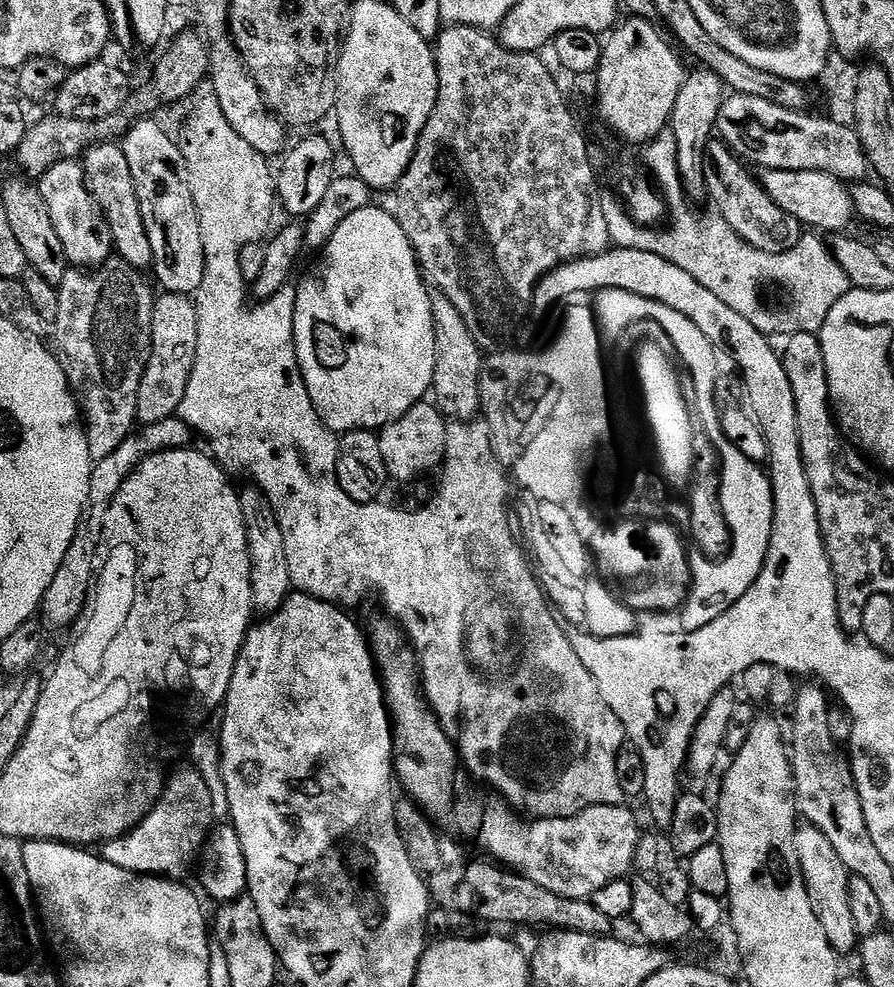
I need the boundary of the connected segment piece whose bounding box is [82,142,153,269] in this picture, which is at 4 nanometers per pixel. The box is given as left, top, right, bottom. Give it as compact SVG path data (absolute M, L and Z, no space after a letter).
M112 142L91 146L85 151L82 167L86 188L93 195L97 209L106 216L107 214L115 216L112 236L110 232L115 253L117 250L121 258L126 260L124 262L133 269L140 268L147 262L149 265L149 262L153 259L153 253L148 238L143 236L141 231L136 232L135 224L138 224L137 219L140 217L139 206L137 196L134 194L128 162L126 162L121 147Z

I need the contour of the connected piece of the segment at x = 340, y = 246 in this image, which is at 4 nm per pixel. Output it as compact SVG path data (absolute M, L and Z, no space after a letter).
M359 206L353 207L352 212L349 216L344 216L342 222L336 225L336 228L332 231L332 236L328 240L323 241L322 249L324 253L320 256L320 261L305 274L300 280L300 285L296 288L296 304L291 305L292 310L292 351L291 355L294 357L294 368L298 373L299 383L302 385L303 395L306 397L307 403L310 405L315 417L333 434L339 434L339 432L356 432L359 428L373 428L373 430L379 430L384 425L389 424L392 420L398 419L403 412L409 412L415 404L421 399L420 396L425 395L426 392L426 365L430 360L430 337L434 332L434 312L430 307L428 309L428 296L424 293L422 288L422 269L416 259L416 253L412 250L412 243L408 241L408 235L402 230L399 220L396 219L395 215L391 211L388 212L384 208L359 208Z

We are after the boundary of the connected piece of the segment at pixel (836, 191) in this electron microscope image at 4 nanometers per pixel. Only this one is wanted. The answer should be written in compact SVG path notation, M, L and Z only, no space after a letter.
M762 168L758 172L761 188L786 214L792 215L801 226L808 224L812 228L821 228L827 234L840 234L851 220L854 220L854 209L851 193L846 189L845 181L818 170L774 170Z

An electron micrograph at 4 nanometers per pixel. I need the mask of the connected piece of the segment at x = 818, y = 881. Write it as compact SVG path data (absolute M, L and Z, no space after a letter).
M804 822L801 825L801 828L799 825L790 837L794 864L795 867L796 864L800 867L799 879L802 881L804 892L808 895L816 921L820 923L823 936L837 953L844 952L852 943L855 945L858 940L856 924L852 921L852 912L846 900L845 873L842 871L838 854L834 854L834 848L830 846L830 842L826 842L826 836L810 823Z

